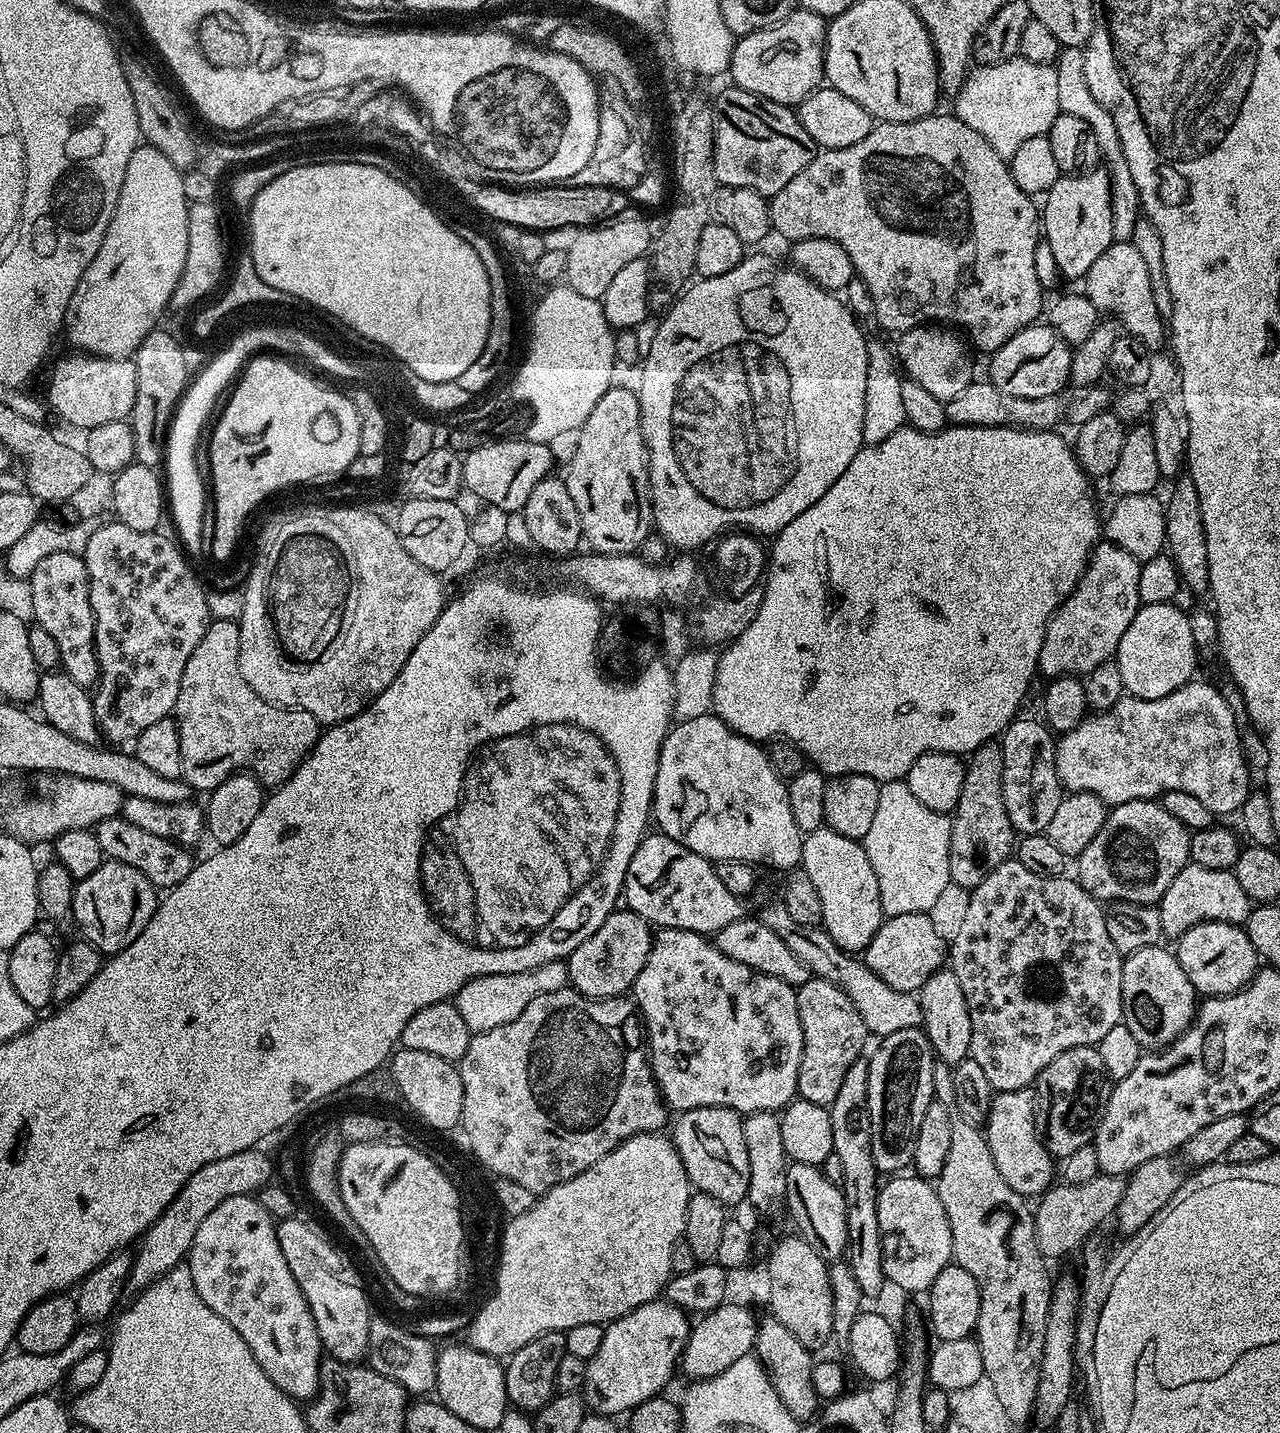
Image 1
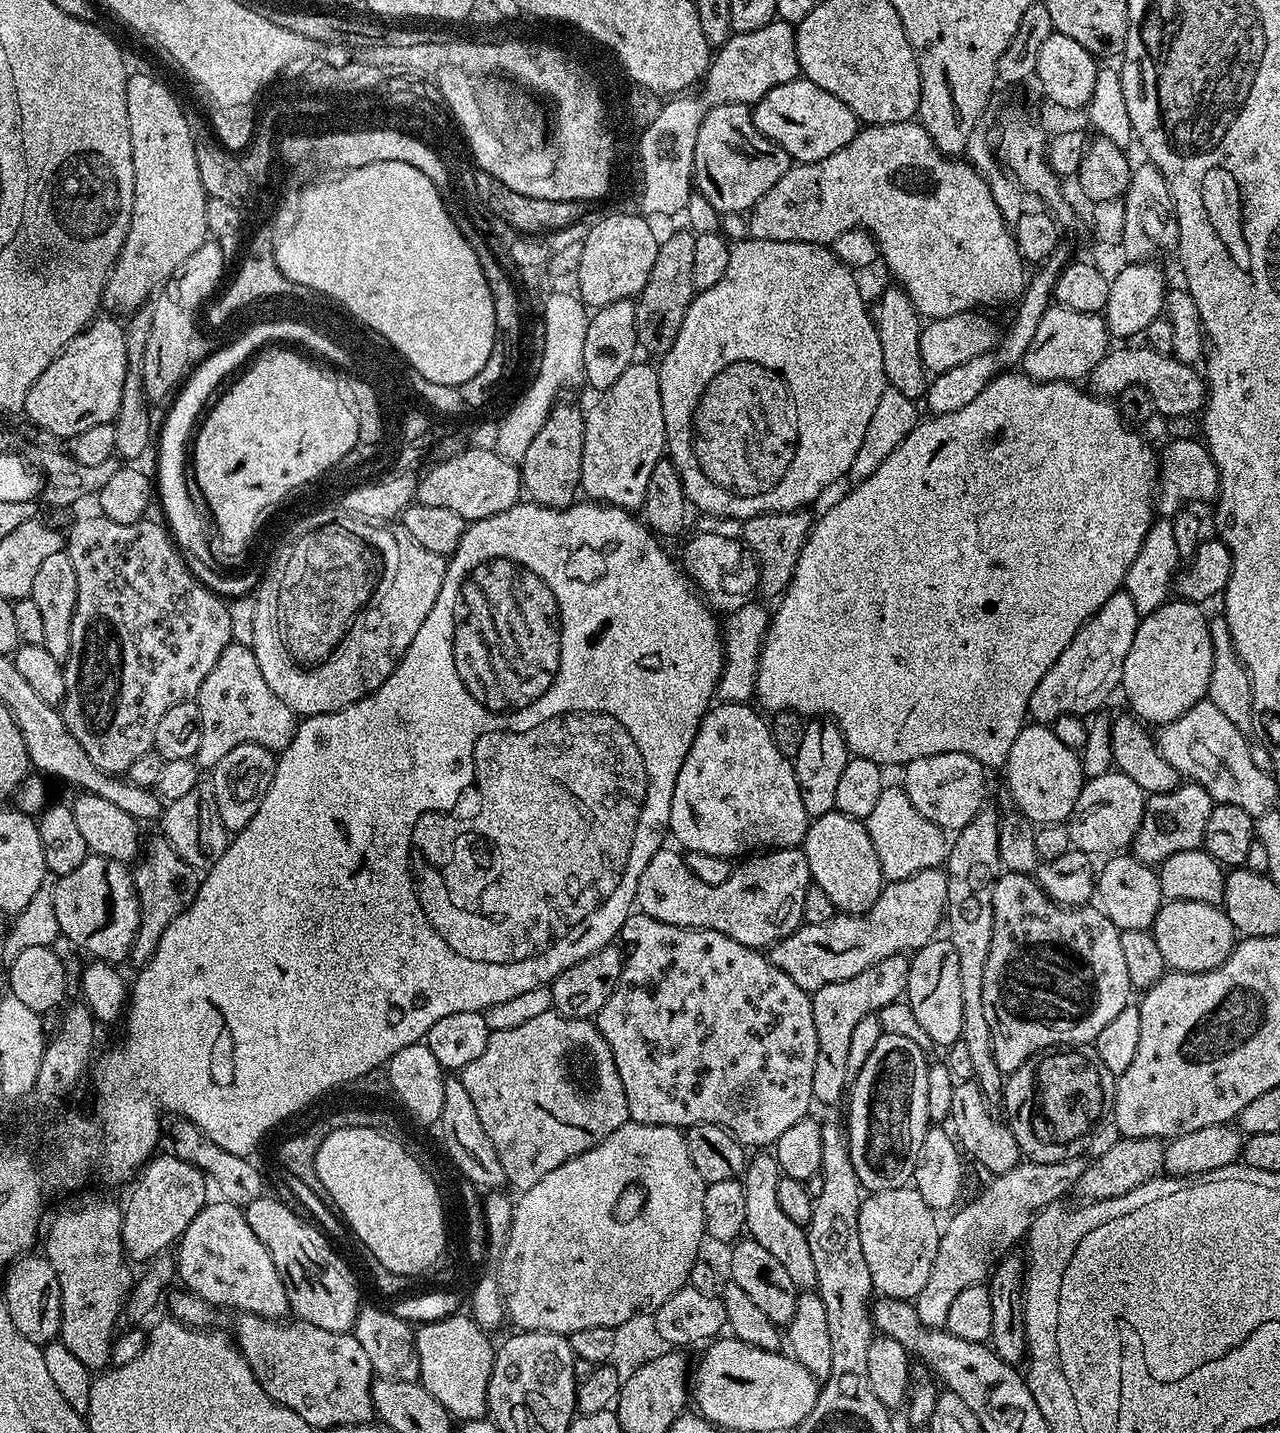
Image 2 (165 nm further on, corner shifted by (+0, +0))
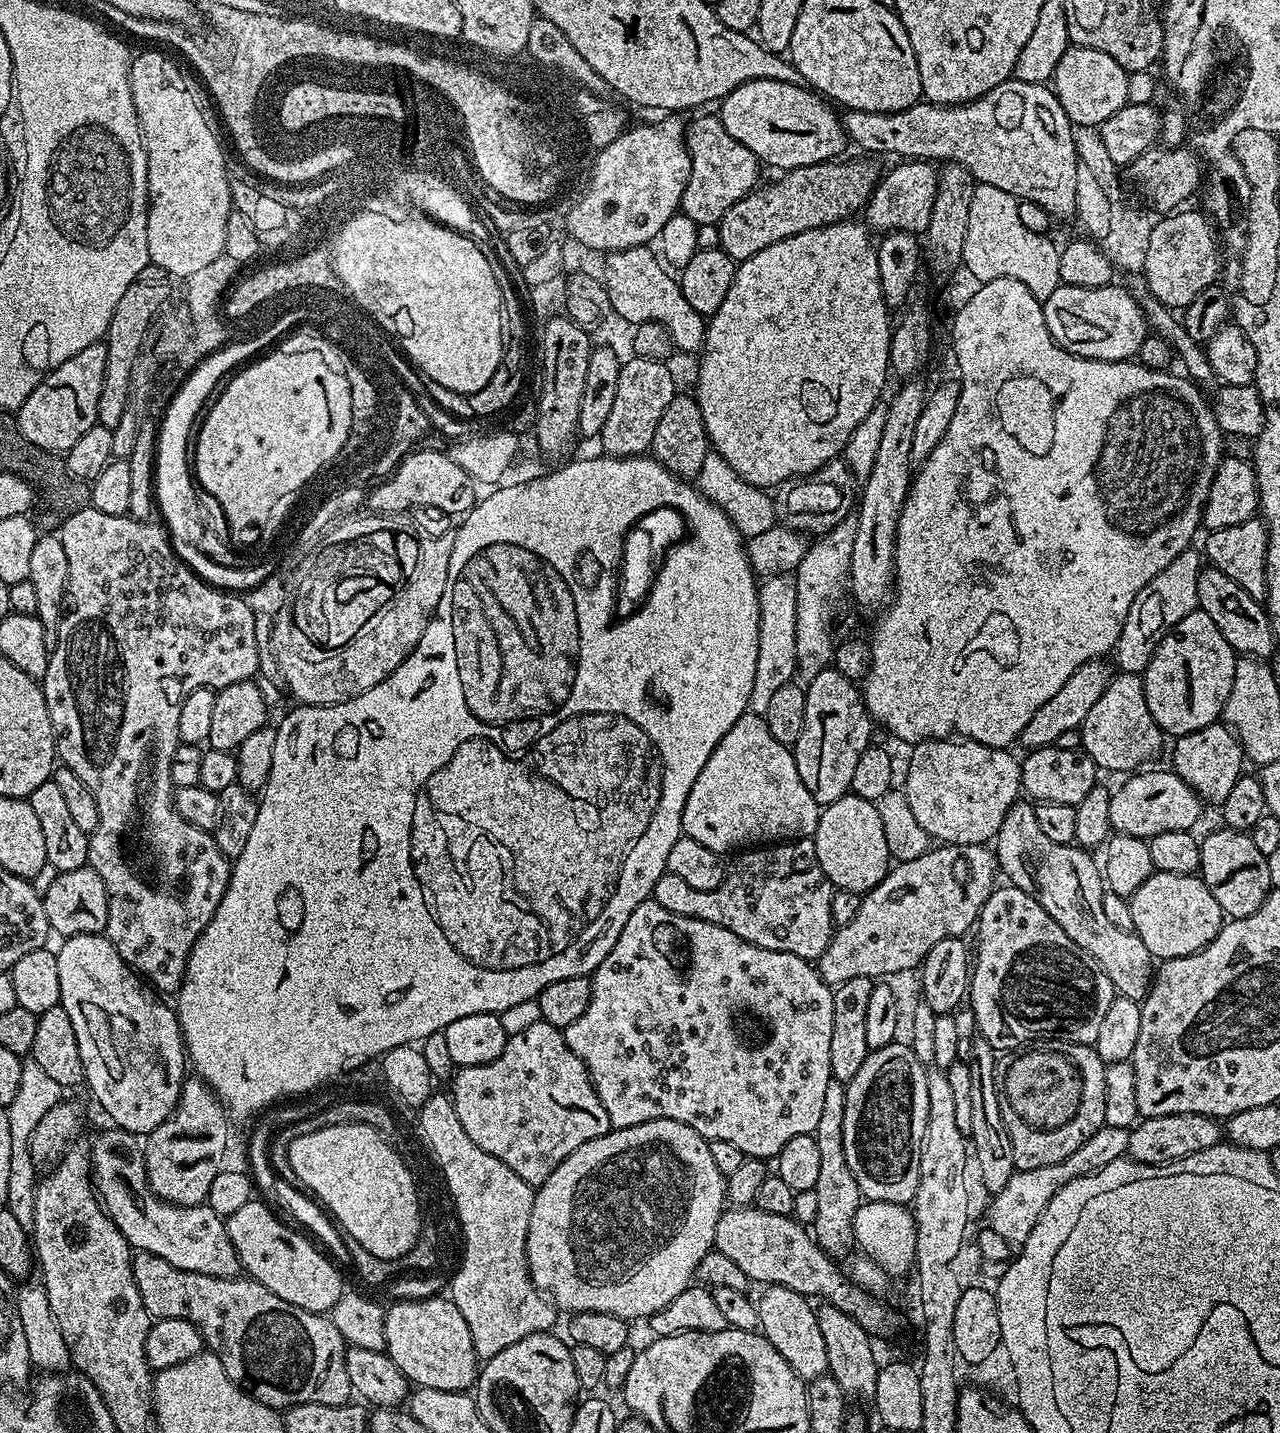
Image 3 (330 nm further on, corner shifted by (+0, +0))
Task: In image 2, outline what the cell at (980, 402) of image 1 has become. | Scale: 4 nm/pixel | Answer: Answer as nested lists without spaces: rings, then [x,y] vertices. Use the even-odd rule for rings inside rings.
[[[1141,346],[1141,348],[1116,348],[1113,347],[1094,366],[1094,370],[1086,377],[1086,384],[1095,395],[1101,398],[1118,398],[1128,388],[1141,388],[1150,394],[1152,407],[1157,413],[1160,412],[1164,418],[1173,416],[1196,416],[1206,403],[1206,380],[1203,375],[1196,373],[1197,369],[1191,364],[1184,364],[1175,356],[1166,352],[1156,352],[1153,348]]]

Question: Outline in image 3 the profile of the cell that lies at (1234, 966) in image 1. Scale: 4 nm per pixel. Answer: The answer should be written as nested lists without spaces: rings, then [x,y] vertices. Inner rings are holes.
[[[1153,871],[1152,876],[1146,878],[1146,882],[1142,882],[1142,886],[1138,886],[1136,893],[1130,897],[1130,903],[1132,906],[1132,927],[1136,935],[1142,938],[1142,942],[1146,942],[1146,950],[1150,950],[1152,957],[1160,962],[1182,958],[1202,950],[1216,937],[1220,925],[1226,920],[1218,902],[1214,902],[1214,894],[1210,894],[1208,887],[1196,874],[1186,876],[1173,872]]]

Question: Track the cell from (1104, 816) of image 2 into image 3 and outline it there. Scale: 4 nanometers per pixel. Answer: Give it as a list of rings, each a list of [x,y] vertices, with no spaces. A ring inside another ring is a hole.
[[[1141,771],[1132,774],[1110,798],[1110,822],[1113,833],[1130,834],[1134,838],[1148,840],[1163,832],[1186,832],[1195,829],[1200,820],[1202,801],[1196,791],[1177,772]]]

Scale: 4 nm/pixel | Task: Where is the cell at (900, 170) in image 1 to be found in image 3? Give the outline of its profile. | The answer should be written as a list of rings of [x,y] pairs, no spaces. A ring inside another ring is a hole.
[[[868,160],[840,163],[825,162],[785,171],[781,180],[765,188],[757,187],[746,198],[734,202],[719,222],[719,248],[731,260],[739,262],[754,258],[758,250],[766,250],[766,246],[774,246],[774,242],[782,242],[782,238],[855,217],[872,195],[878,171]]]

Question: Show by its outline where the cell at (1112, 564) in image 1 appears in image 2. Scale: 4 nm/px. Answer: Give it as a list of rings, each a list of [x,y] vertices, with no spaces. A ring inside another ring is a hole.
[[[1121,590],[1114,594],[1116,600],[1108,599],[1080,627],[1072,644],[1058,654],[1058,662],[1042,674],[1042,682],[1034,686],[1034,694],[1028,703],[1028,716],[1035,723],[1050,726],[1059,716],[1087,717],[1103,709],[1108,695],[1120,688],[1123,666],[1120,663],[1120,640],[1124,640],[1124,597],[1127,594]]]

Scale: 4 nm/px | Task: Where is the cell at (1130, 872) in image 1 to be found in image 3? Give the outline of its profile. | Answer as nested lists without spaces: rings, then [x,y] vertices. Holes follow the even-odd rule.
[[[1217,722],[1206,726],[1202,730],[1194,730],[1185,736],[1175,737],[1172,748],[1171,771],[1177,772],[1190,787],[1196,791],[1201,801],[1208,800],[1216,806],[1223,805],[1226,794],[1234,787],[1234,782],[1242,774],[1240,768],[1246,764],[1244,750],[1240,746],[1240,739],[1231,728]]]

